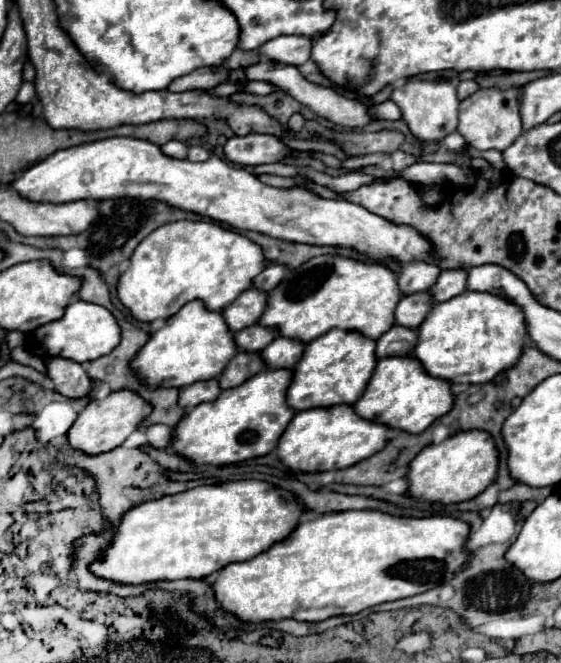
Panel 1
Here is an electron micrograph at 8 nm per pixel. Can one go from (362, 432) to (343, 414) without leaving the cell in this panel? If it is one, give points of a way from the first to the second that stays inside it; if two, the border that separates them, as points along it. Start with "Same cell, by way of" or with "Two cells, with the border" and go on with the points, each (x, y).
Same cell, by way of (350, 427)

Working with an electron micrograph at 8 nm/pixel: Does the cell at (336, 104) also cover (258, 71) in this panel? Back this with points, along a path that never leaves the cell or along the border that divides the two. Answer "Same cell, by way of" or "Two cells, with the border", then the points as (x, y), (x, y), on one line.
Same cell, by way of (297, 89)

